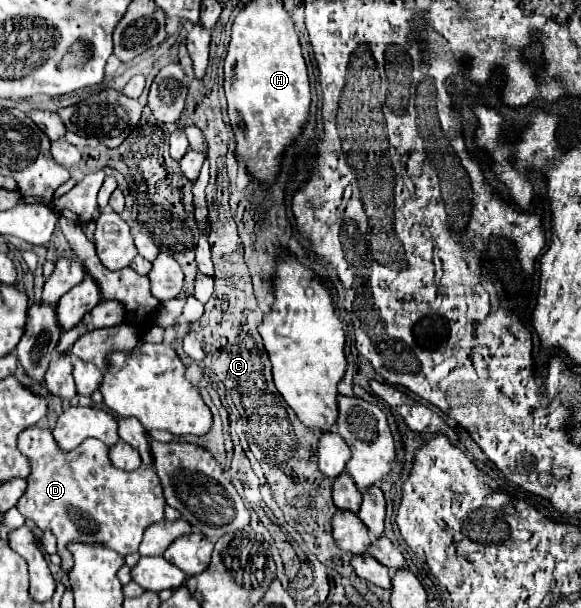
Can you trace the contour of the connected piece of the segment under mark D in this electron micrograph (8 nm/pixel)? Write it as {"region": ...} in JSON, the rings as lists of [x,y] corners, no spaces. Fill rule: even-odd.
{"region":[[[32,426],[26,430],[26,434],[18,436],[18,448],[20,452],[32,462],[32,474],[28,478],[28,490],[18,502],[18,510],[36,522],[40,530],[52,530],[58,538],[58,556],[62,558],[60,568],[62,572],[68,572],[72,568],[72,554],[68,552],[66,544],[70,540],[82,540],[82,542],[102,542],[108,548],[120,552],[120,554],[132,554],[138,552],[140,540],[144,530],[164,520],[164,496],[160,480],[156,478],[154,468],[138,468],[134,472],[118,470],[112,466],[108,458],[108,446],[102,444],[96,438],[88,438],[72,452],[62,452],[52,438],[52,432],[48,428]]]}

